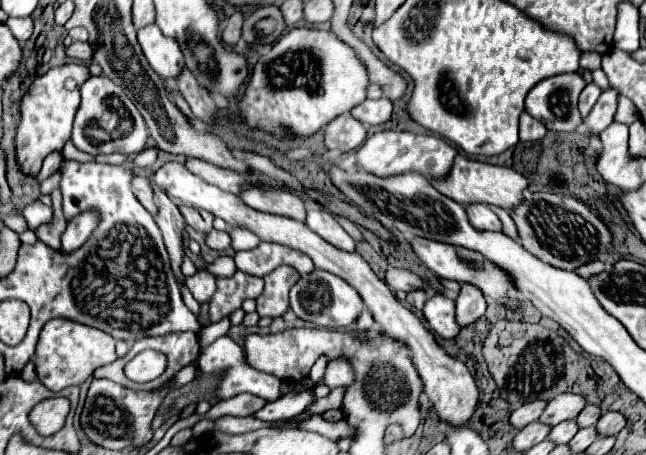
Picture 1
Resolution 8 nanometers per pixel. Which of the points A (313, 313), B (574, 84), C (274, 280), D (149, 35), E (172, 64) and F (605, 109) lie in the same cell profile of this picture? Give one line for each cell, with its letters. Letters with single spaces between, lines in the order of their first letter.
A
B
C
D E
F

